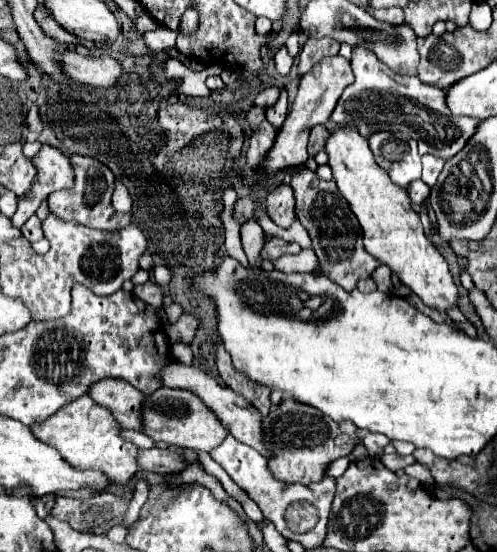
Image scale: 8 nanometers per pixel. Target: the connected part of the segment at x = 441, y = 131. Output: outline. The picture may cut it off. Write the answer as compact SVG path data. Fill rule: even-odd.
M364 46L352 48L350 64L356 80L342 92L330 116L332 124L356 124L366 138L378 130L400 130L418 140L420 154L434 154L442 160L458 154L476 134L480 120L454 116L446 106L446 90L424 84L418 76L398 76Z

